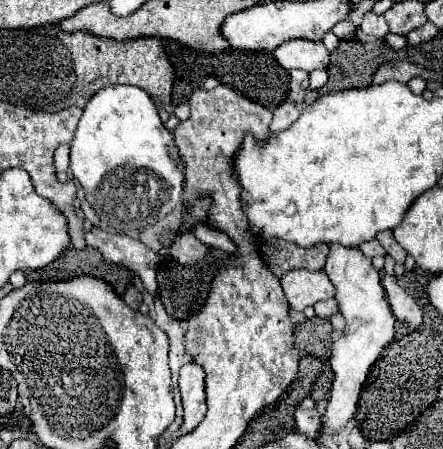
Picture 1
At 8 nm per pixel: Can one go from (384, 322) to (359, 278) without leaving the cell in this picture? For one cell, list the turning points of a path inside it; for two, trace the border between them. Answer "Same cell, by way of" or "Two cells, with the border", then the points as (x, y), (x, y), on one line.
Same cell, by way of (370, 296)

